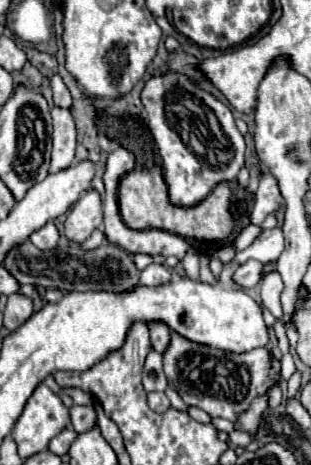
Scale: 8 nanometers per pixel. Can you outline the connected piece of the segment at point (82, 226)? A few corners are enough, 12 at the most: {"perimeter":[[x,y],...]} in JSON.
{"perimeter":[[91,189],[69,209],[65,235],[83,243],[103,225],[99,191]]}

